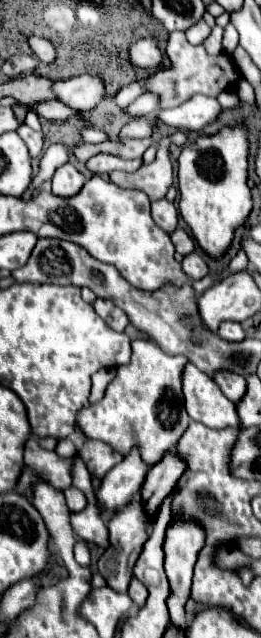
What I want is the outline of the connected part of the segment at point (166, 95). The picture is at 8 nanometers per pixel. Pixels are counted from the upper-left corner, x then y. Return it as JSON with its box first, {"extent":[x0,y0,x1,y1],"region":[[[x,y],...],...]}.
{"extent":[137,31,241,109],"region":[[[173,31],[167,43],[167,55],[171,57],[171,67],[157,71],[155,75],[147,79],[139,79],[137,83],[145,87],[147,93],[155,93],[159,97],[159,107],[161,109],[171,109],[181,105],[185,97],[193,93],[201,93],[207,97],[217,97],[221,91],[231,89],[239,79],[241,73],[235,65],[235,61],[227,53],[219,55],[209,55],[203,45],[191,45],[185,37],[183,31]]]}

